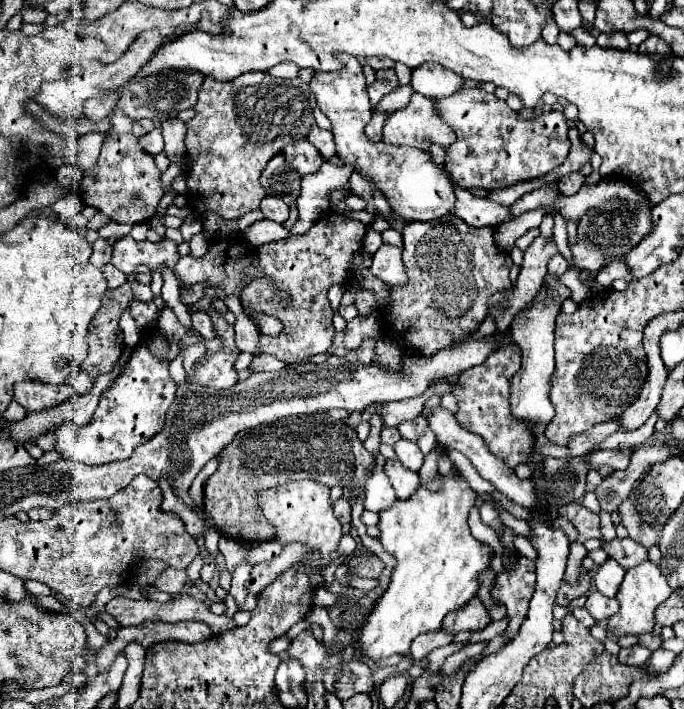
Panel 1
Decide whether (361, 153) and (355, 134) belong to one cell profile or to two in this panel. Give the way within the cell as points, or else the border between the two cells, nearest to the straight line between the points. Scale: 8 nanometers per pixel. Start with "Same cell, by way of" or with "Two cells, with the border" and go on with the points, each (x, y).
Same cell, by way of (356, 144)

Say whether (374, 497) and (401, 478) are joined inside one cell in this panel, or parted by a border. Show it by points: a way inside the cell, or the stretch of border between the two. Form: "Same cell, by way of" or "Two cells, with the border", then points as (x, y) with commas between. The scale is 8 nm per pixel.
Two cells, with the border (386, 460), (384, 470), (398, 498)

